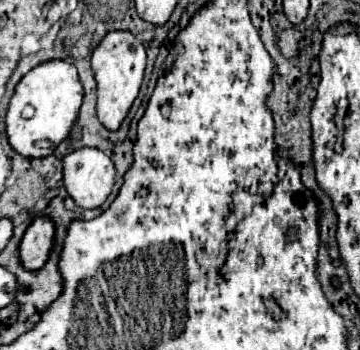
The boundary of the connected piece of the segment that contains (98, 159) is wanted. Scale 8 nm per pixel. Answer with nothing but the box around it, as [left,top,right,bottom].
[63,148,115,208]

